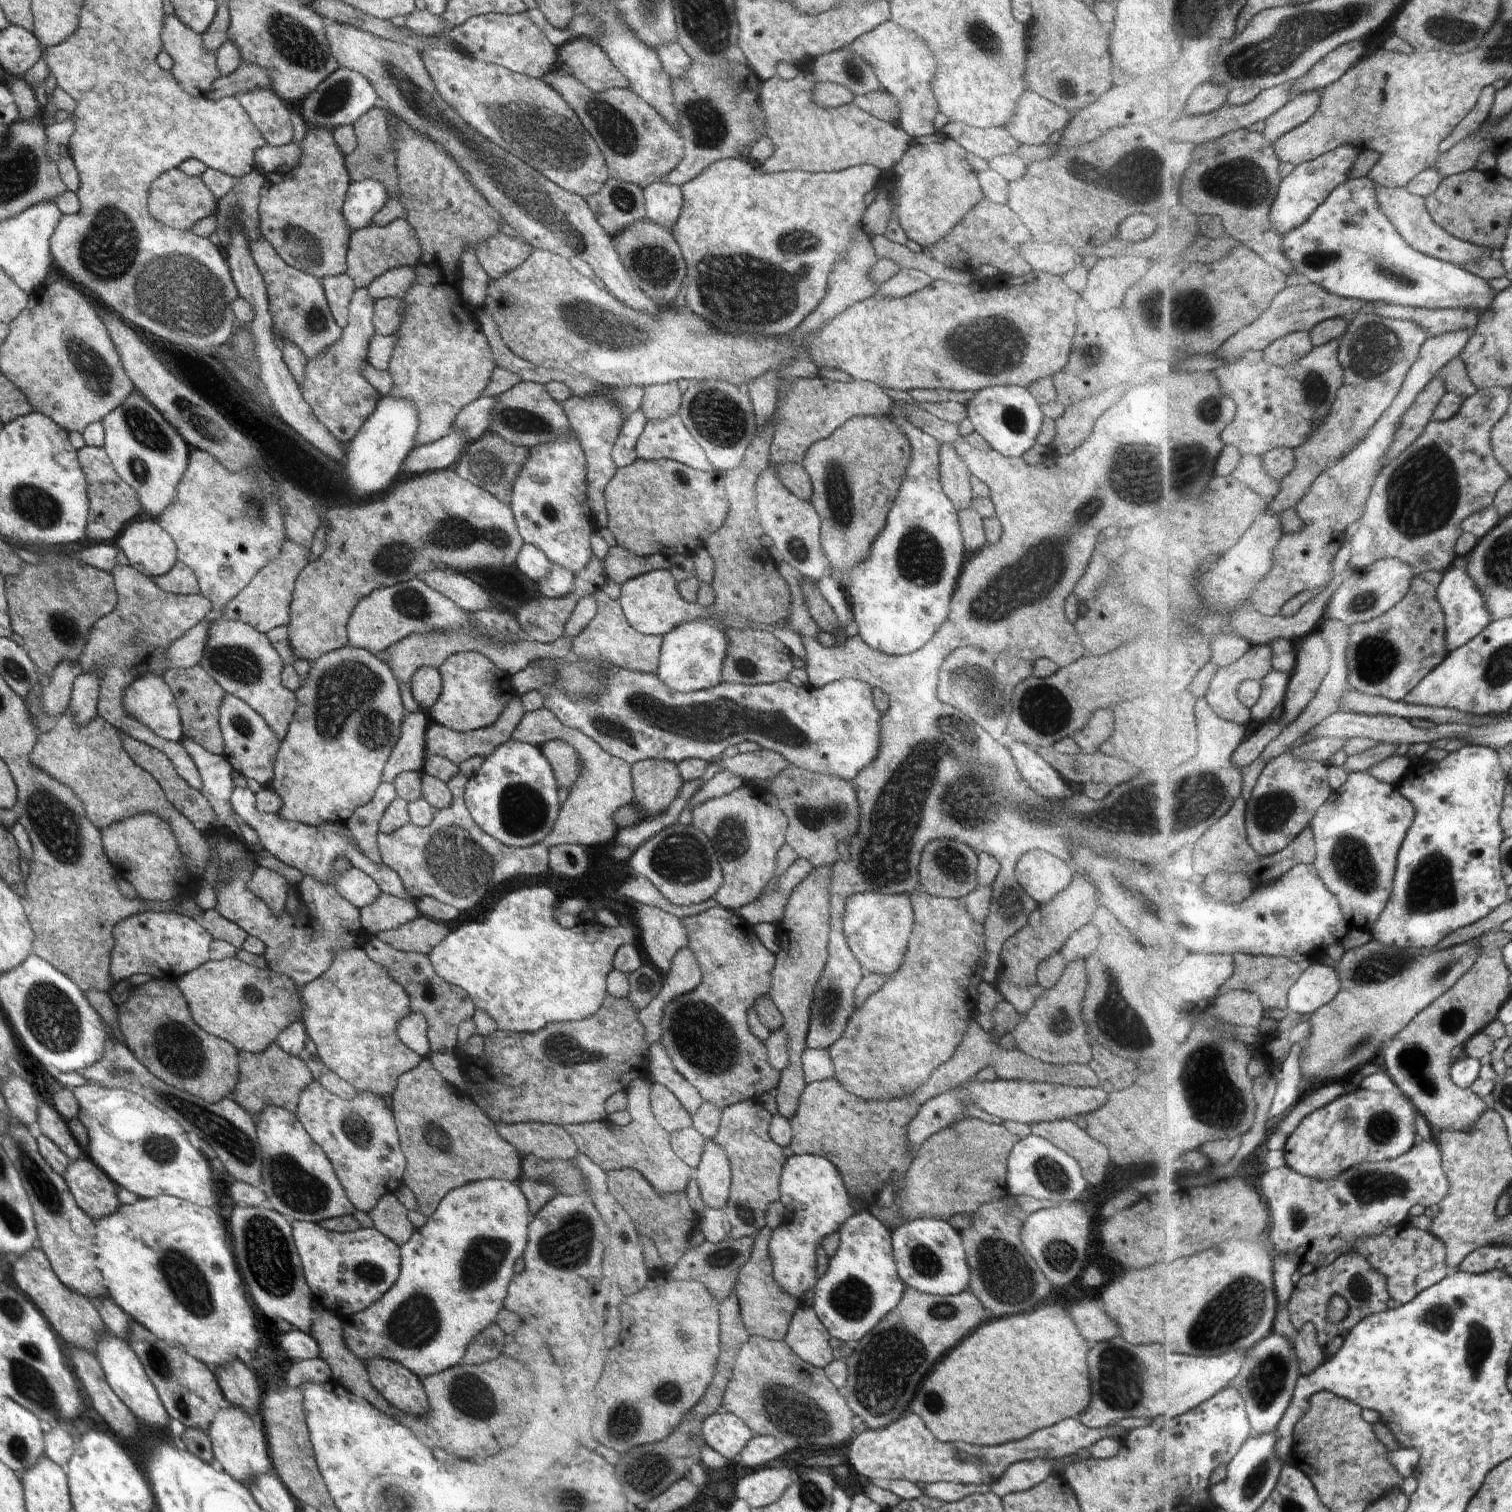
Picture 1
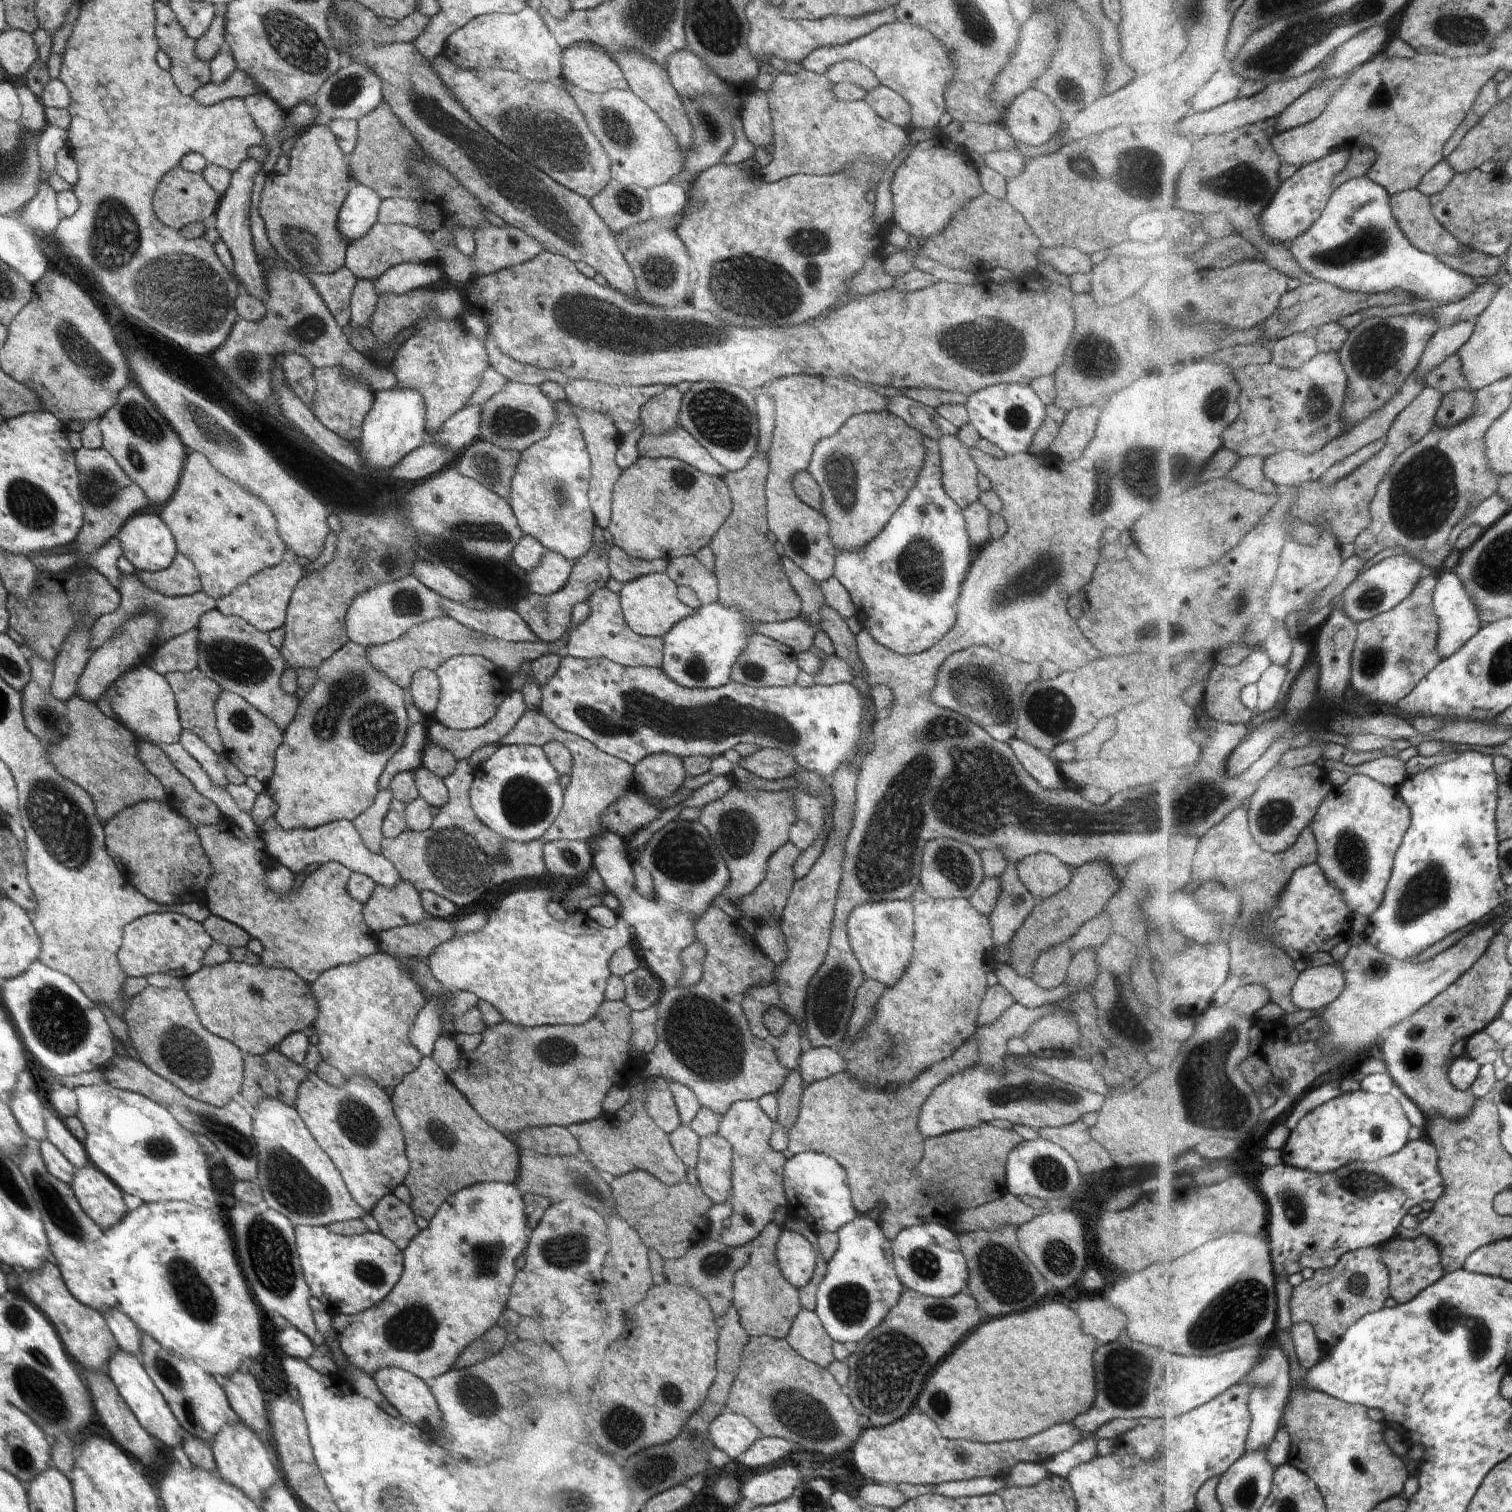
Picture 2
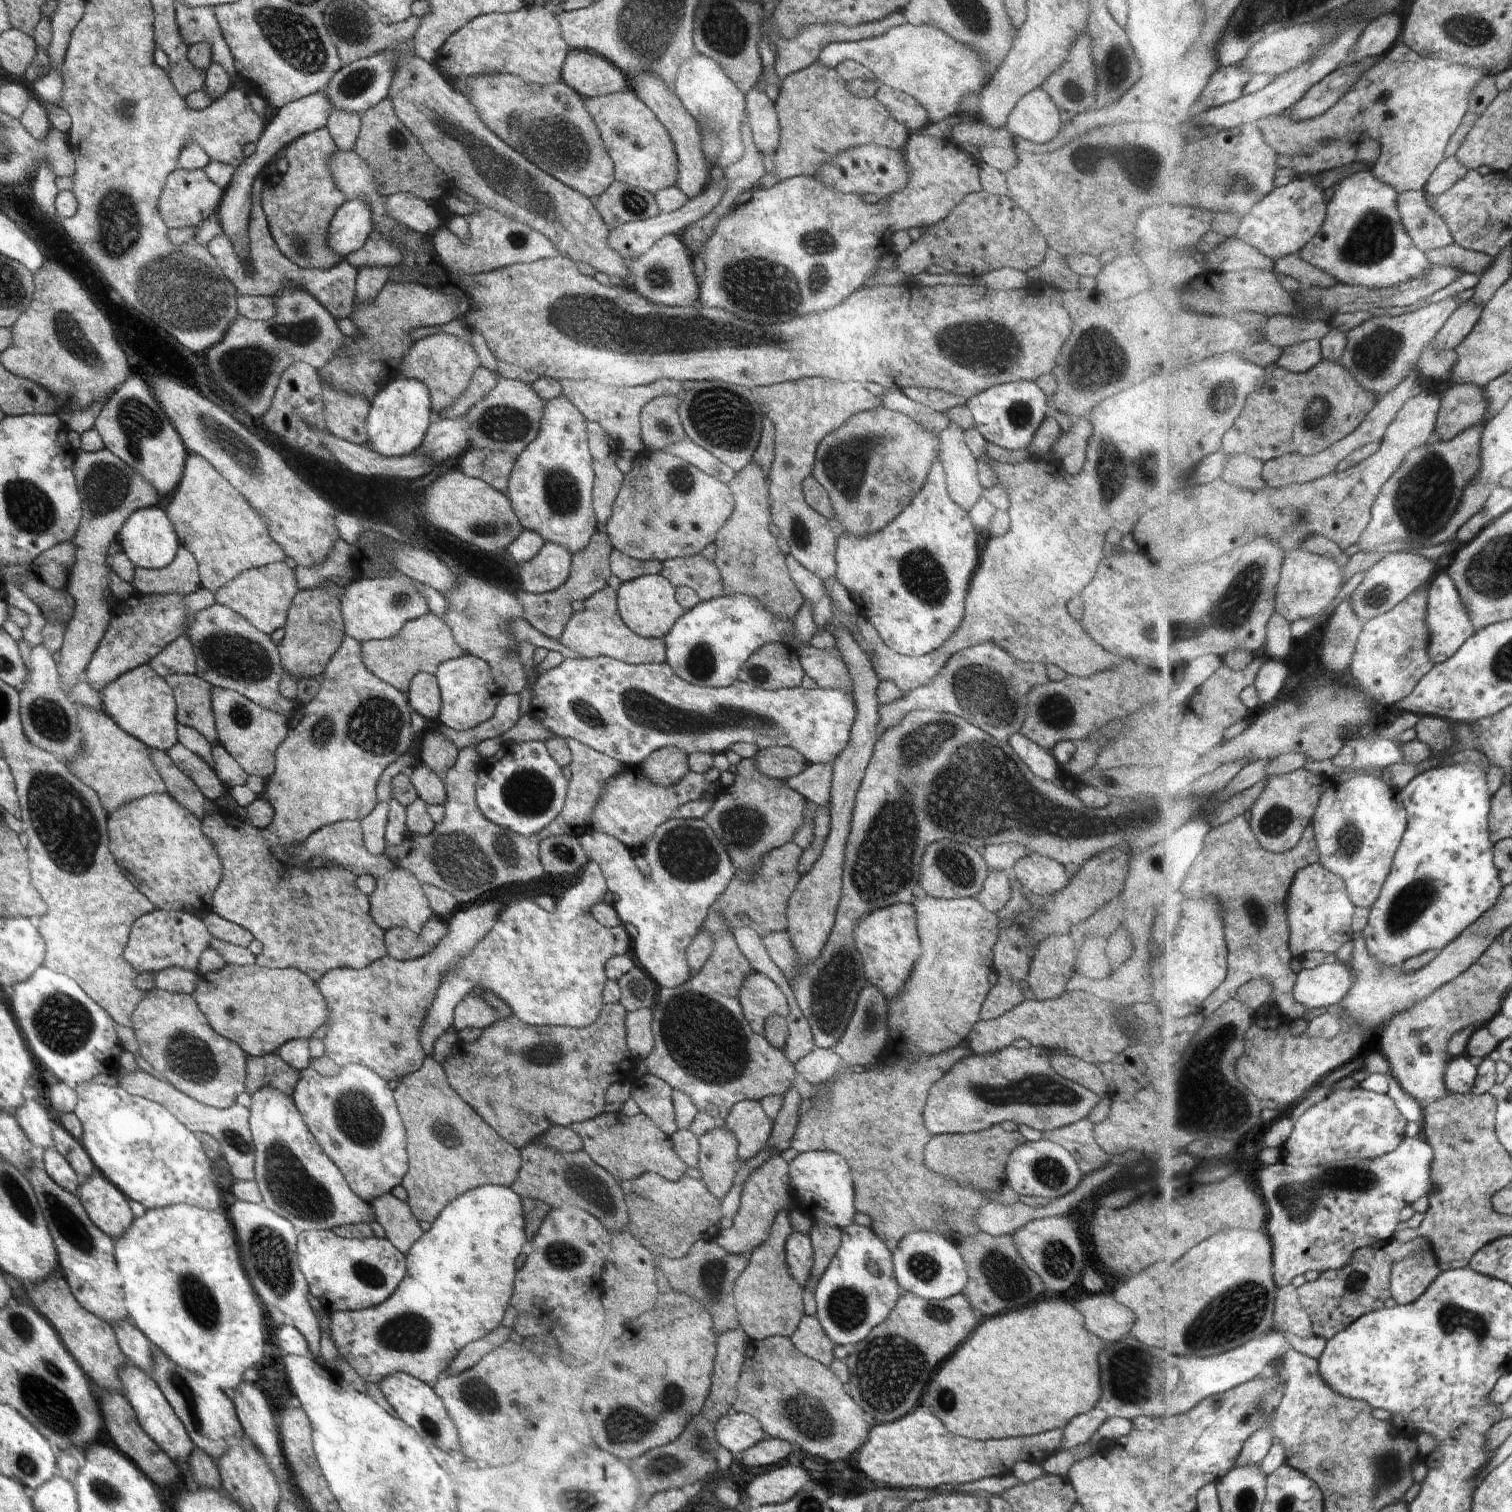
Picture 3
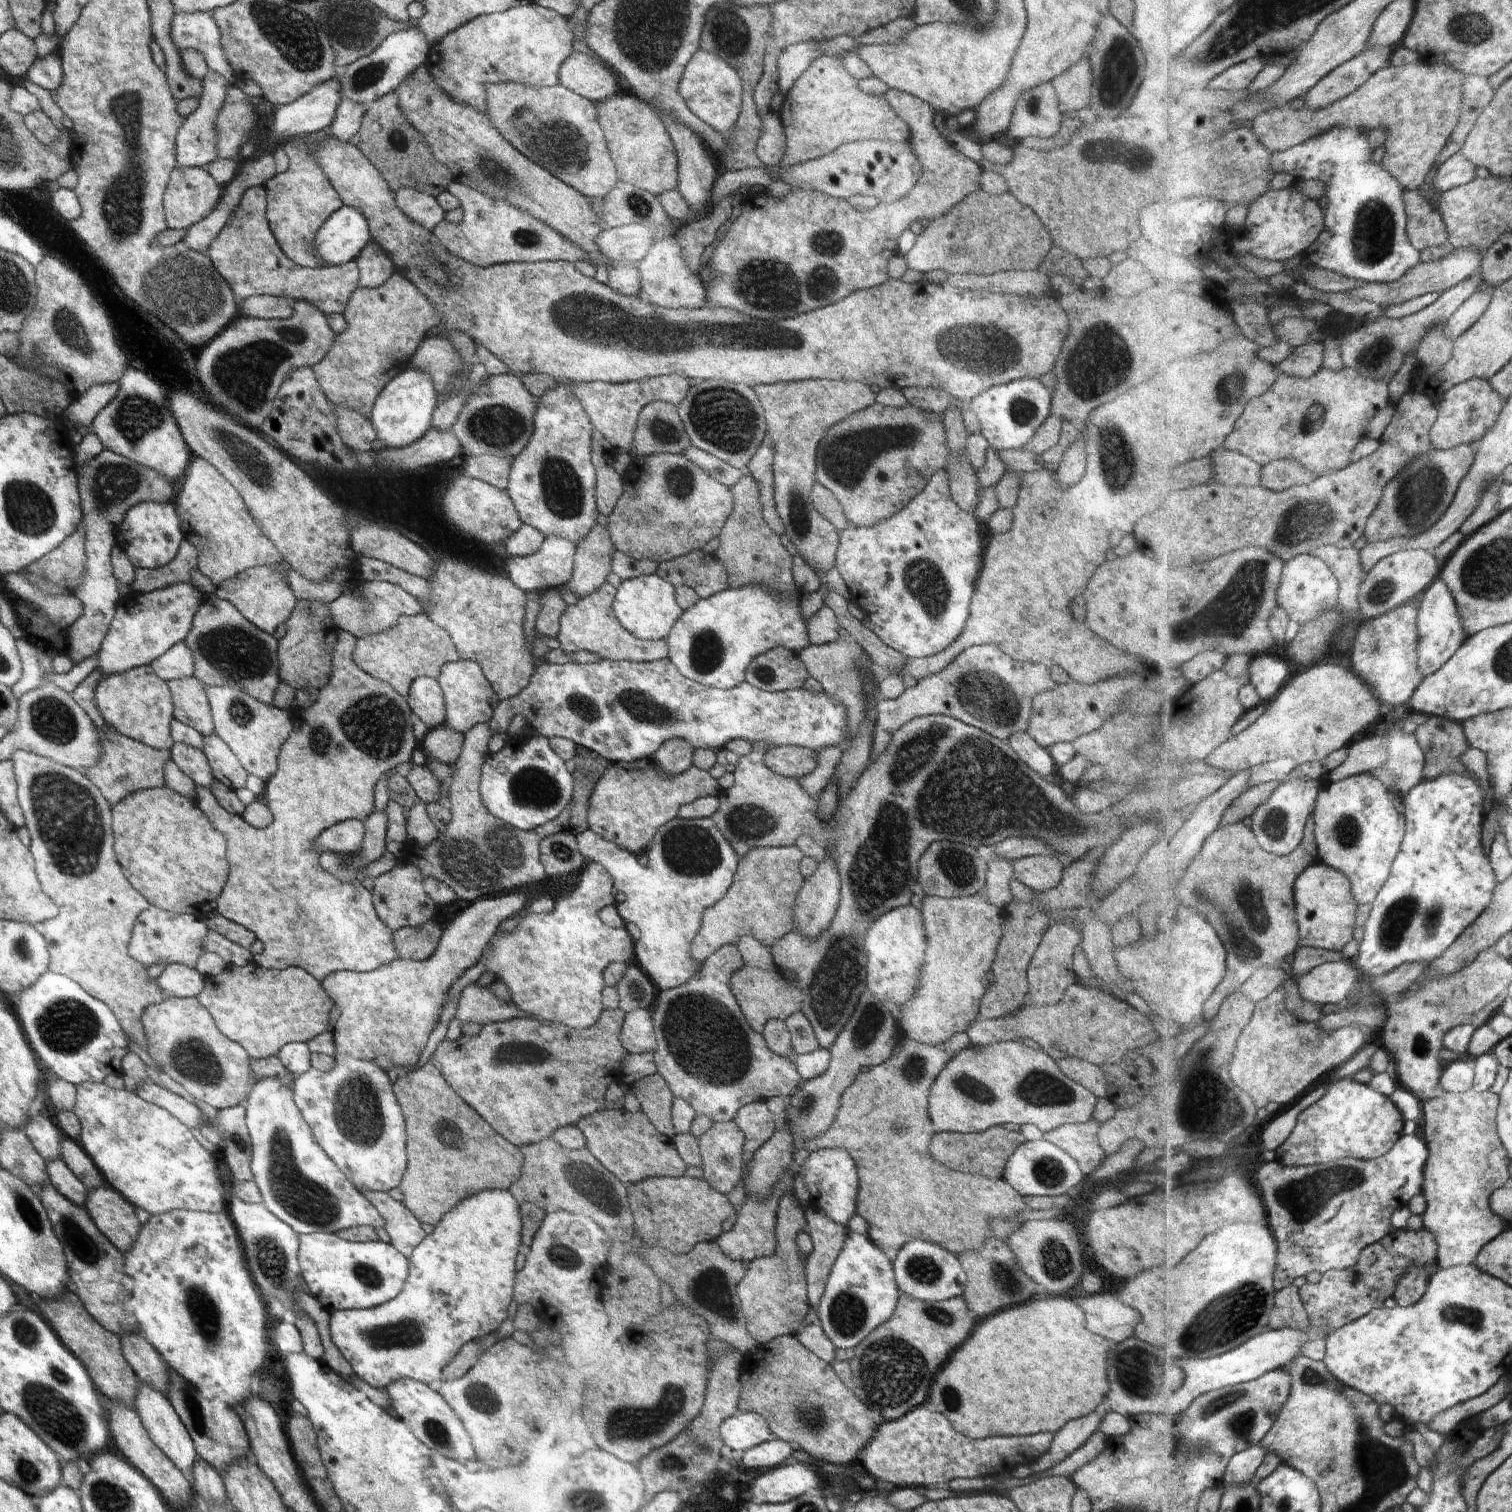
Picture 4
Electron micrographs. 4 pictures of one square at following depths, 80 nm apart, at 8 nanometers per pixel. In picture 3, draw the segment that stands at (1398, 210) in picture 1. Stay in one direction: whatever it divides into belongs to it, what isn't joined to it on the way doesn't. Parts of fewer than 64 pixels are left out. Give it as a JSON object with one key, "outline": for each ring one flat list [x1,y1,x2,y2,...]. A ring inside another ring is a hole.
{"outline":[[1425,190,1399,194,1399,207,1407,231,1415,239,1416,246,1425,252,1456,244,1451,226,1436,208,1435,200]]}

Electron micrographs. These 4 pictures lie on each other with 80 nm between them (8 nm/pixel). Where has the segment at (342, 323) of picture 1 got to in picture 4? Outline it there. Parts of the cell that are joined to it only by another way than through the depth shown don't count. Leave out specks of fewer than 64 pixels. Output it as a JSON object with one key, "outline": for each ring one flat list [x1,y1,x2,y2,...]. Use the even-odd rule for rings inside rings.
{"outline":[[258,185,257,187,247,188,240,197,239,208,234,211,233,216,228,219,221,233,210,243,208,250,205,252,213,262,214,268,233,290,233,293,245,299,260,295,288,297,295,301,312,303,324,314,342,314,349,296,359,287,359,268,357,262,351,260,343,265,318,268,298,266,283,253,270,230,265,213,267,207,265,187]]}

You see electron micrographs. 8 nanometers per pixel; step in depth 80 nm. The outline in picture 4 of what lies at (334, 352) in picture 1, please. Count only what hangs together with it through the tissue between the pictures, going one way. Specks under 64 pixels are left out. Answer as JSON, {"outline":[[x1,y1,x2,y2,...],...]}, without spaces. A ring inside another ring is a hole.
{"outline":[[374,240,368,242,355,261,359,268,359,286,367,289,384,284,395,272,394,263],[334,405,333,411,337,418,337,431,347,447,356,452,377,449,377,432,365,416,343,406]]}

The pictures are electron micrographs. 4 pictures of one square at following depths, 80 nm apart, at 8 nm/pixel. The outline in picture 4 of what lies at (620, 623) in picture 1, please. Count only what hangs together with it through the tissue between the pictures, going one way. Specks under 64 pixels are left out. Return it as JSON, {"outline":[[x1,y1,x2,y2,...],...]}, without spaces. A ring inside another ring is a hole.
{"outline":[[607,581,590,594,578,597,576,604,567,605,559,618,559,633,555,638,559,642,557,649,548,648,538,632,533,636,533,647,531,653,547,663,575,662,571,654,586,650,586,652,597,654,603,659,612,659,613,661,634,661,648,662,662,660,668,656,668,649,665,639,647,641,646,639,636,638,630,634,618,622,616,615,612,610,612,603,615,599,616,589]]}

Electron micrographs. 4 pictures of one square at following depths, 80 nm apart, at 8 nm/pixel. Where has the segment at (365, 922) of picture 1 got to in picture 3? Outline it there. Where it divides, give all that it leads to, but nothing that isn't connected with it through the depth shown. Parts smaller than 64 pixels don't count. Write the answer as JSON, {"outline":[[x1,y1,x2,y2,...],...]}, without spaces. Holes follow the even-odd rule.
{"outline":[[398,866,384,878,376,879,375,889,369,896,369,903,370,916,385,931,396,927,408,927,410,930,419,931,421,926,434,916,419,880,406,869]]}

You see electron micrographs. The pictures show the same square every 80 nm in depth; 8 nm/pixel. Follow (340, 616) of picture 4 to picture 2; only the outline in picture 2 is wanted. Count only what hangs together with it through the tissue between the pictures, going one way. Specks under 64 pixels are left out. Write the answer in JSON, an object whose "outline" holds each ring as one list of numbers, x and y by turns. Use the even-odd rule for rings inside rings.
{"outline":[[412,575,371,586,363,590,363,593,356,594,347,608,347,635,350,641,364,648,396,640,414,625,436,617,446,617,447,615,439,608,440,601,440,594,424,586]]}

